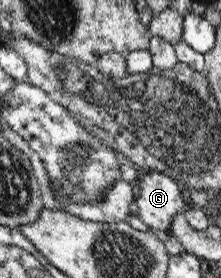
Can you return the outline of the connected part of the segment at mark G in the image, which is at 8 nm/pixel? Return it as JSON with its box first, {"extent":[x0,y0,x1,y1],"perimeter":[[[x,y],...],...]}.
{"extent":[135,169,189,233],"perimeter":[[[144,169],[140,184],[137,184],[135,213],[155,230],[169,233],[171,221],[178,212],[185,212],[189,205],[180,182],[165,173]]]}

